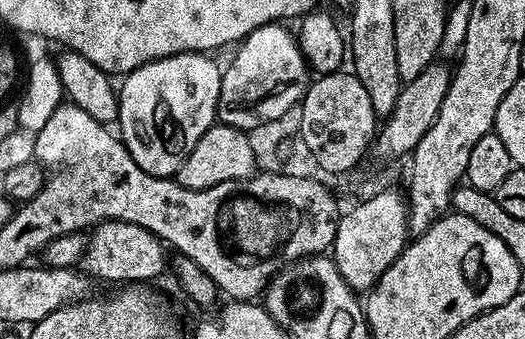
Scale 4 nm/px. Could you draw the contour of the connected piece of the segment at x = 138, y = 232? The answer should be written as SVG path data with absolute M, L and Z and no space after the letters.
M100 222L89 231L86 240L86 251L80 263L83 274L91 279L103 278L106 282L118 282L114 284L146 284L149 278L158 278L162 269L167 269L168 256L166 260L167 247L163 239L157 238L148 228L140 228L140 224L128 224L127 222Z

